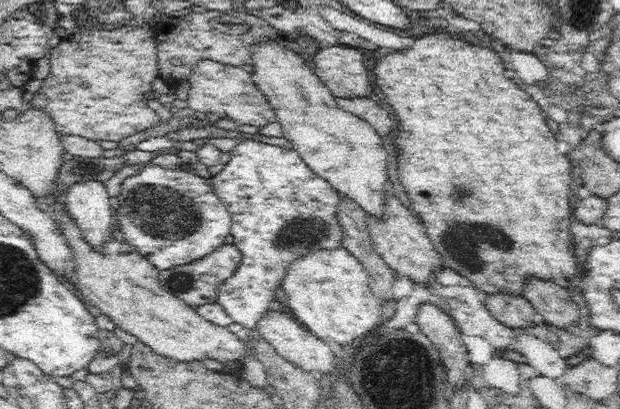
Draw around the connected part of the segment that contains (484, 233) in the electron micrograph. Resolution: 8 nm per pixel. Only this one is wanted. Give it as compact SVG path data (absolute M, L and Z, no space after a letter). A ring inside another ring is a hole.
M445 32L436 34L424 34L422 38L417 38L411 48L404 49L404 52L395 51L378 61L375 68L377 75L375 88L380 88L386 96L388 104L392 105L396 114L399 132L395 140L398 147L397 170L399 180L411 200L412 211L418 215L421 223L426 229L427 235L434 243L436 250L442 255L443 268L450 267L460 276L466 277L473 282L473 286L483 290L487 294L505 292L506 294L521 294L522 288L528 278L539 278L540 280L554 280L554 278L564 278L572 280L577 277L581 270L578 268L578 259L574 252L574 242L570 230L570 190L574 190L570 182L570 172L572 172L572 160L567 155L562 155L556 150L558 136L550 132L546 125L546 116L541 108L536 106L535 100L521 88L514 84L513 79L504 76L504 66L500 56L496 51L480 46L470 46L462 40L454 40ZM498 214L504 214L508 220L484 220L484 218L500 218Z

